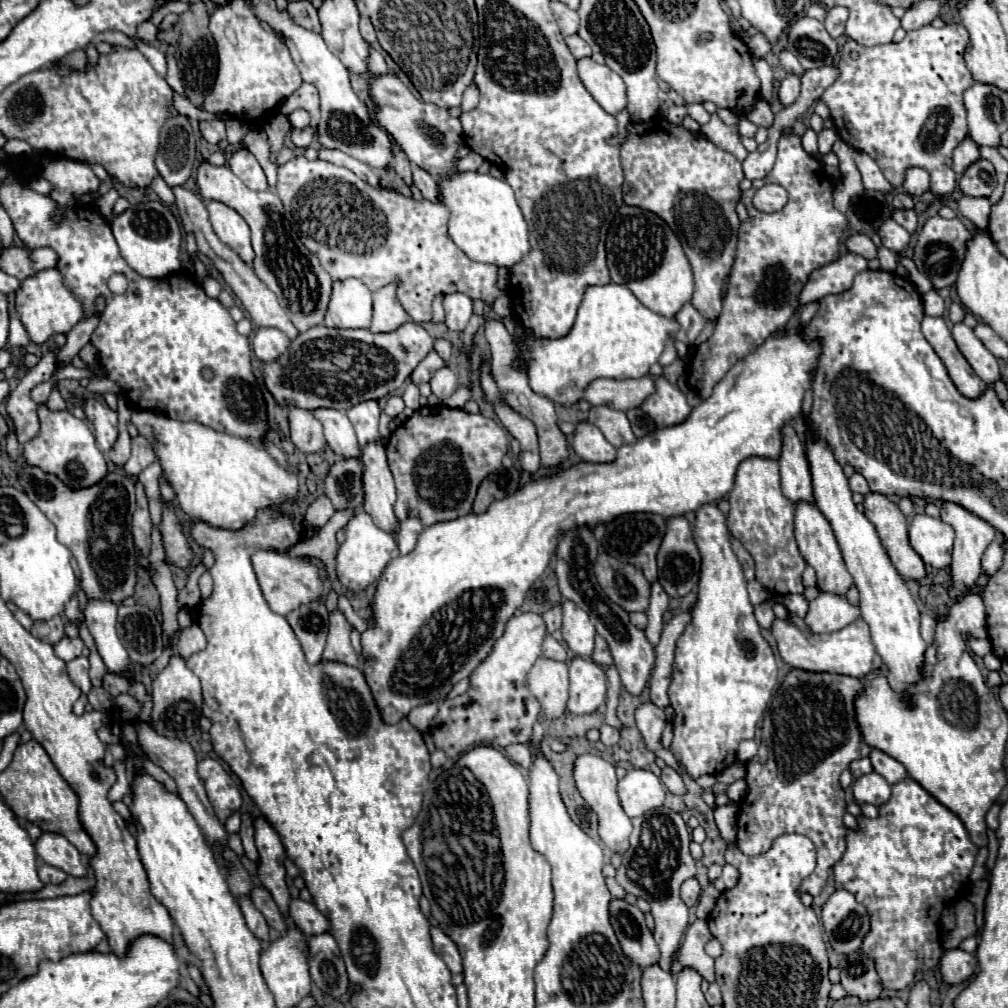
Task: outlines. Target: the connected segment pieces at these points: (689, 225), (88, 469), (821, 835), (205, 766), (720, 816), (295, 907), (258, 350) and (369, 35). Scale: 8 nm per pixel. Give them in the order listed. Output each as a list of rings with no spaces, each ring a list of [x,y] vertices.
[[[634,122],[628,124],[628,136],[620,146],[620,160],[624,168],[624,202],[658,214],[676,232],[692,264],[694,294],[690,302],[706,318],[712,318],[712,320],[718,318],[722,310],[720,288],[734,262],[734,248],[736,248],[736,236],[738,236],[738,226],[740,226],[740,222],[736,222],[734,206],[740,198],[738,184],[744,178],[742,164],[738,162],[734,154],[718,148],[708,138],[704,138],[700,132],[686,130],[682,124],[674,126],[672,132],[650,130],[650,132],[638,134],[634,132]]]
[[[46,404],[38,408],[38,418],[40,418],[40,436],[22,446],[28,464],[40,466],[44,472],[56,474],[70,488],[86,488],[100,482],[106,476],[106,460],[96,446],[94,434],[80,418],[72,416],[68,410],[50,412]]]
[[[792,670],[782,686],[776,690],[770,710],[764,714],[762,724],[762,740],[766,744],[760,746],[758,754],[746,762],[746,782],[748,794],[742,798],[740,814],[738,814],[738,848],[748,856],[760,856],[768,852],[772,842],[782,834],[804,834],[808,836],[818,854],[816,870],[802,882],[800,890],[818,896],[826,882],[832,866],[844,856],[846,848],[846,832],[842,818],[846,814],[846,798],[844,790],[840,790],[840,774],[850,766],[852,760],[870,754],[870,746],[862,742],[862,734],[854,720],[854,696],[862,690],[862,682],[852,676],[842,674],[826,674],[826,672],[802,672]]]
[[[204,758],[198,762],[198,776],[204,782],[208,800],[216,812],[216,818],[224,824],[228,816],[240,810],[242,796],[232,775],[224,770],[217,758]]]
[[[730,802],[724,806],[718,806],[714,810],[716,824],[720,828],[720,834],[726,842],[732,842],[736,838],[736,814],[738,814],[738,804]]]
[[[300,898],[290,900],[288,916],[308,938],[314,934],[322,934],[330,928],[330,920],[314,904],[304,902]]]
[[[258,328],[252,338],[254,354],[258,360],[276,360],[286,348],[290,340],[278,328]]]
[[[362,16],[362,18],[360,18],[360,34],[362,34],[362,38],[364,38],[368,44],[372,44],[372,42],[376,40],[374,26],[372,26],[372,22],[368,20],[368,16]]]

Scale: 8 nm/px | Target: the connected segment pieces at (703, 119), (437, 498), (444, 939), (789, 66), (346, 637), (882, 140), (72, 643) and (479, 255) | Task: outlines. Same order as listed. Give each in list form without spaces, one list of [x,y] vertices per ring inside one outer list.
[[[692,104],[688,106],[688,116],[694,118],[698,124],[706,124],[710,120],[710,114],[706,112],[706,108],[702,104]]]
[[[442,404],[418,408],[386,442],[386,456],[398,494],[394,504],[396,518],[406,520],[408,516],[416,516],[424,526],[432,526],[468,514],[478,484],[492,470],[500,468],[506,452],[506,430],[492,418]]]
[[[432,928],[432,944],[434,944],[434,950],[436,954],[446,962],[448,970],[452,974],[460,974],[462,970],[462,958],[460,958],[460,952],[458,952],[458,946],[440,930],[440,928]]]
[[[782,50],[780,52],[780,64],[782,64],[782,68],[786,70],[786,72],[796,72],[796,76],[802,76],[802,72],[804,72],[804,68],[802,68],[802,64],[796,60],[796,56],[792,54],[792,52],[788,52],[788,50]]]
[[[340,610],[330,612],[330,632],[322,660],[336,660],[348,666],[358,666],[358,656],[350,644],[350,634],[352,624],[346,620],[346,616]]]
[[[946,24],[944,28],[924,26],[912,30],[898,44],[890,42],[884,46],[860,46],[854,40],[848,40],[840,50],[840,76],[830,84],[822,102],[830,108],[838,136],[852,148],[866,152],[874,158],[884,172],[886,180],[900,188],[904,180],[906,166],[920,166],[928,170],[932,182],[930,192],[934,196],[950,194],[956,188],[956,174],[952,170],[952,152],[968,134],[966,108],[962,96],[966,88],[974,84],[972,74],[966,66],[964,52],[968,48],[968,30],[962,24]]]
[[[64,636],[64,638],[54,646],[56,656],[62,658],[62,660],[66,660],[66,662],[82,656],[82,650],[84,650],[82,638],[68,638],[68,636]]]
[[[452,172],[438,180],[438,200],[450,210],[448,236],[472,260],[514,266],[530,252],[528,226],[508,182],[480,172]]]

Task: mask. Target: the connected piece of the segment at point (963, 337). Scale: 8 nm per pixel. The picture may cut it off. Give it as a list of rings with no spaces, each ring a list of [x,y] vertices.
[[[954,324],[952,328],[952,336],[960,348],[960,352],[964,354],[964,358],[968,360],[968,364],[972,366],[972,370],[980,376],[982,382],[996,382],[1000,380],[1000,366],[998,360],[990,354],[990,350],[976,338],[974,330],[968,328],[966,324]]]

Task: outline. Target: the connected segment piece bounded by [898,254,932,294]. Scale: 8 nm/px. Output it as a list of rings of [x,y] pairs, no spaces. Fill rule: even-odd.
[[[898,254],[898,262],[908,270],[908,278],[910,278],[910,280],[912,280],[912,284],[918,288],[918,292],[920,292],[920,294],[926,294],[926,292],[930,292],[930,290],[932,290],[930,280],[928,280],[924,274],[920,274],[920,272],[918,272],[916,264],[912,262],[912,258]]]

